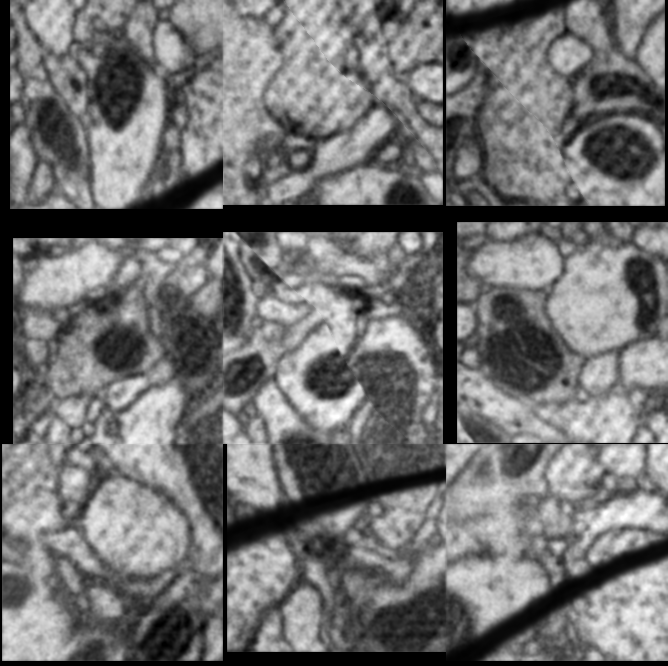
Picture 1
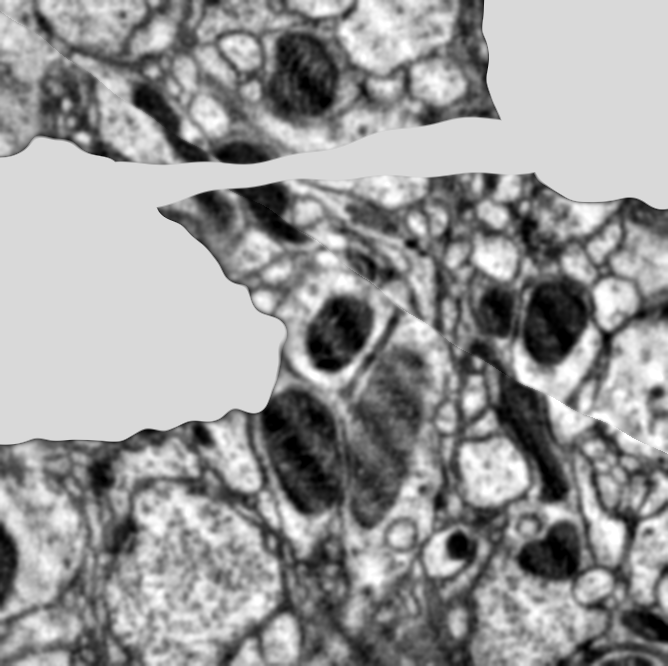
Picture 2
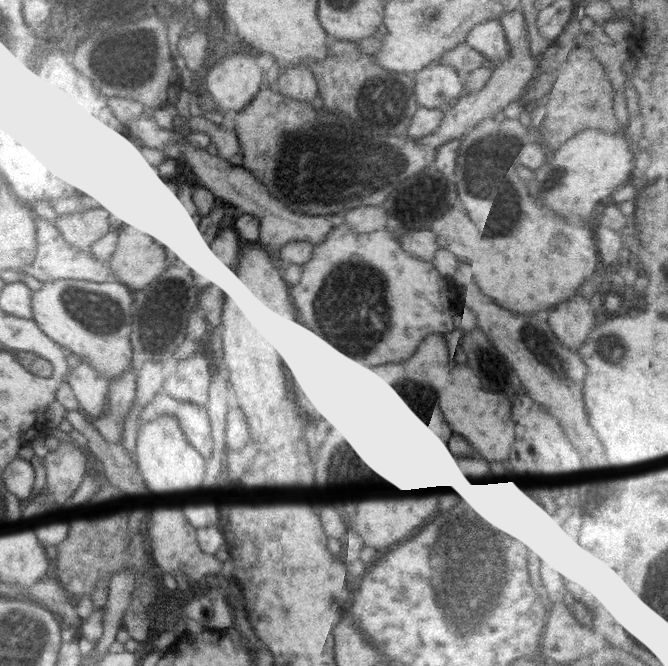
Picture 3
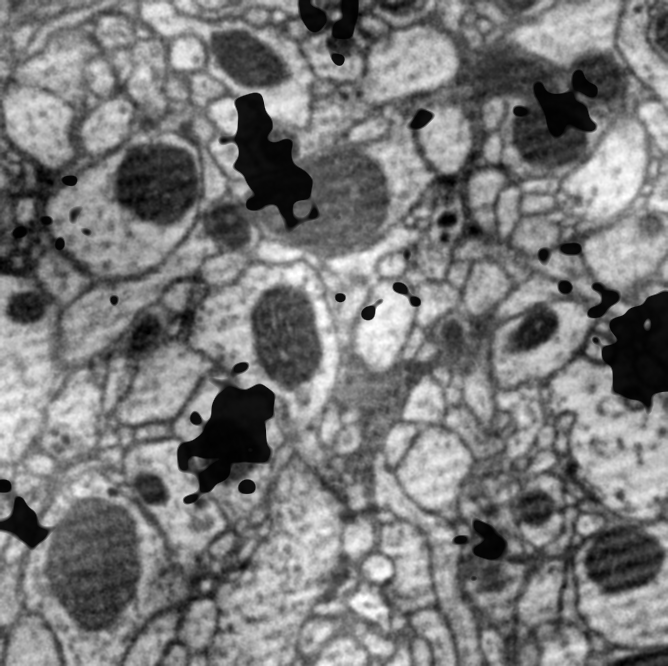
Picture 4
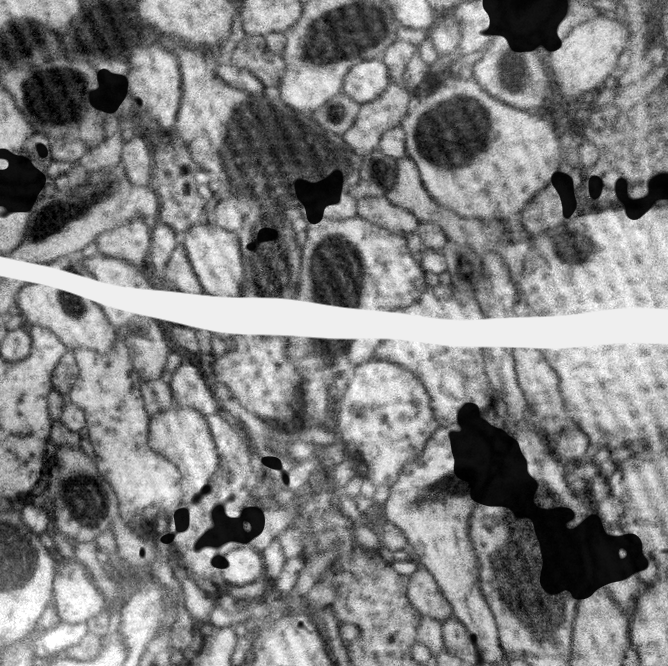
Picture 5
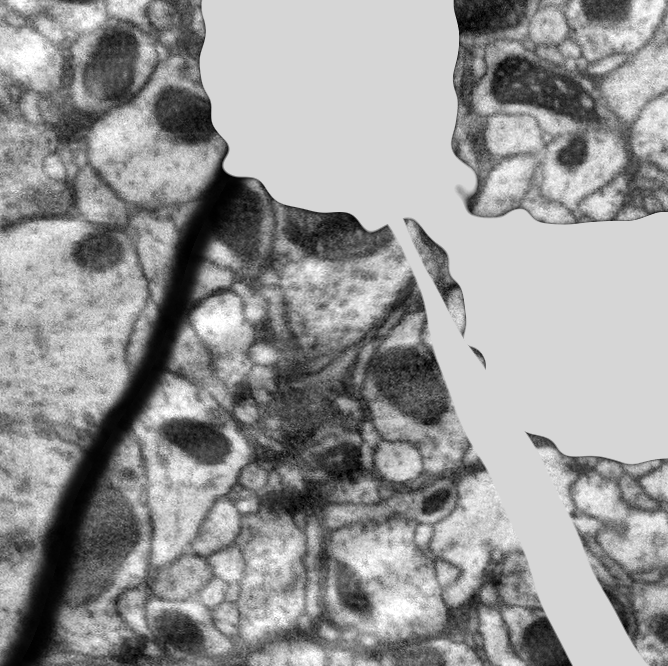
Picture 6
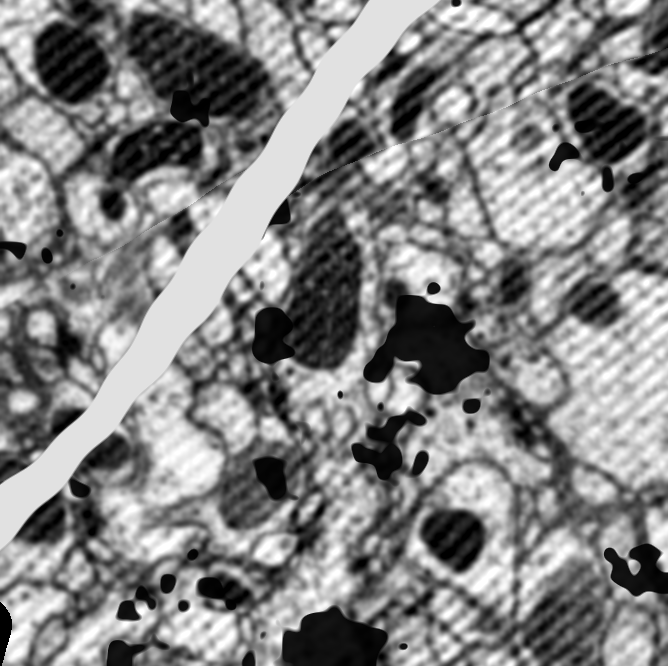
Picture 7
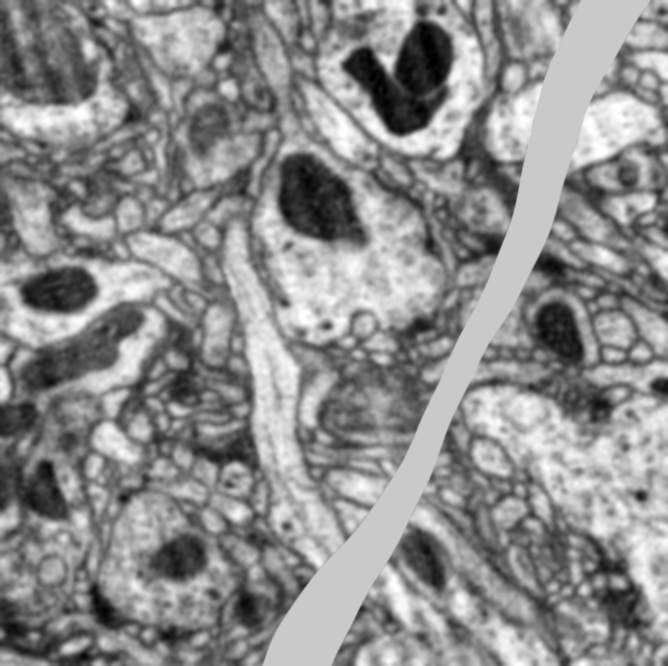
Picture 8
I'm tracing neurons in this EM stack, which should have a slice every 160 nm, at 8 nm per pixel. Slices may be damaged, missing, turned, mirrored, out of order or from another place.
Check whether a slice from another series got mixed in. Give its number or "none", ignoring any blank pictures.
8

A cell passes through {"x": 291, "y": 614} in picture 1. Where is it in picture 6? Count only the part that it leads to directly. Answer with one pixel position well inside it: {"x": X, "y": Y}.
{"x": 223, "y": 529}

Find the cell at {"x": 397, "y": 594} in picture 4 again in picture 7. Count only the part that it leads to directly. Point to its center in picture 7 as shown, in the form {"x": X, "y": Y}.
{"x": 259, "y": 491}

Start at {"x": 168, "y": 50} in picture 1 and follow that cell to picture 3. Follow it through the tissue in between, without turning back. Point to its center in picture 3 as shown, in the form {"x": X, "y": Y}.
{"x": 14, "y": 301}

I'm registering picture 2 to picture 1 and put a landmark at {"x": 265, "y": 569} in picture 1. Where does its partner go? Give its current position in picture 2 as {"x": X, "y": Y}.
{"x": 251, "y": 602}

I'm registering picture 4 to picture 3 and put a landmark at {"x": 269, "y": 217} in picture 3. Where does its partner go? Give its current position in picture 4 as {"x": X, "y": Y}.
{"x": 370, "y": 262}

